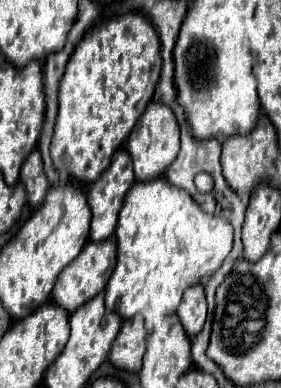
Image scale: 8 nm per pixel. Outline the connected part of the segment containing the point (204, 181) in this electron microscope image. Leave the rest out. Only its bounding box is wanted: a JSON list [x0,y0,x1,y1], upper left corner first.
[194,172,214,194]

